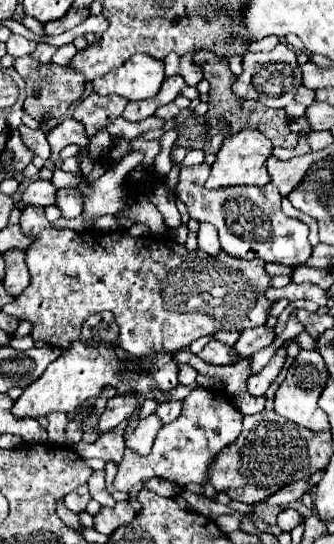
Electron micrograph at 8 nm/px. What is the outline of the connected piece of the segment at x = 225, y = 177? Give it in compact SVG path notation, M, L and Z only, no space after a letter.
M243 129L241 133L225 139L223 147L217 153L215 163L211 165L211 175L205 183L207 189L219 189L219 187L231 187L231 185L267 185L269 173L267 173L267 157L271 155L273 145L263 133L255 133L255 129Z

